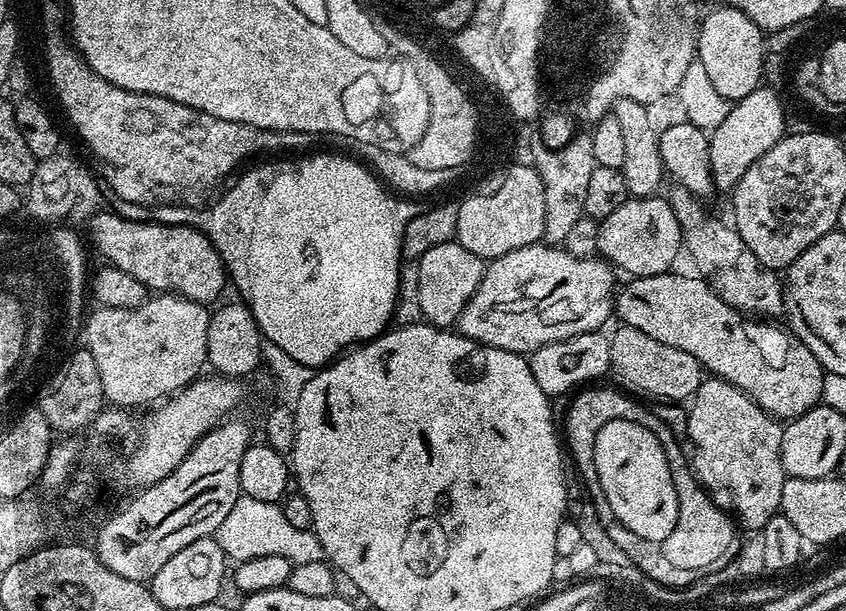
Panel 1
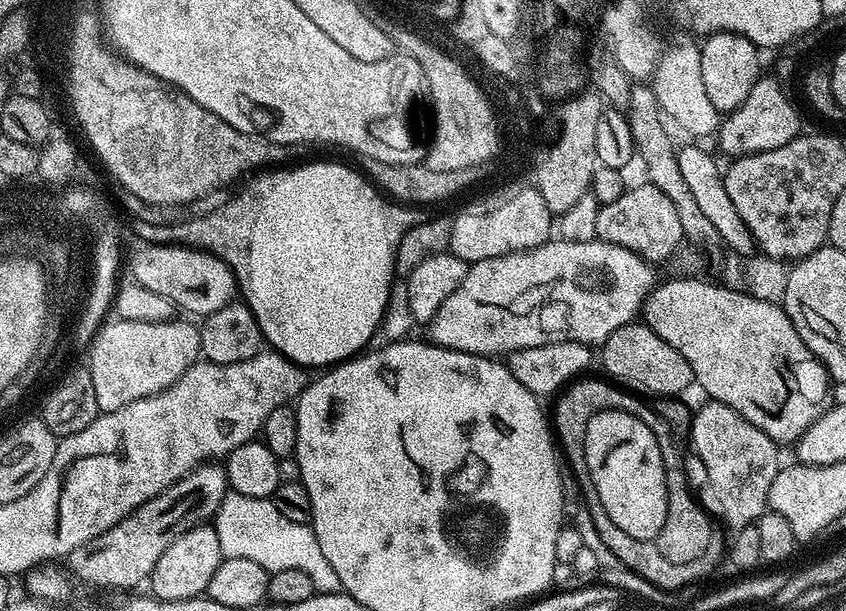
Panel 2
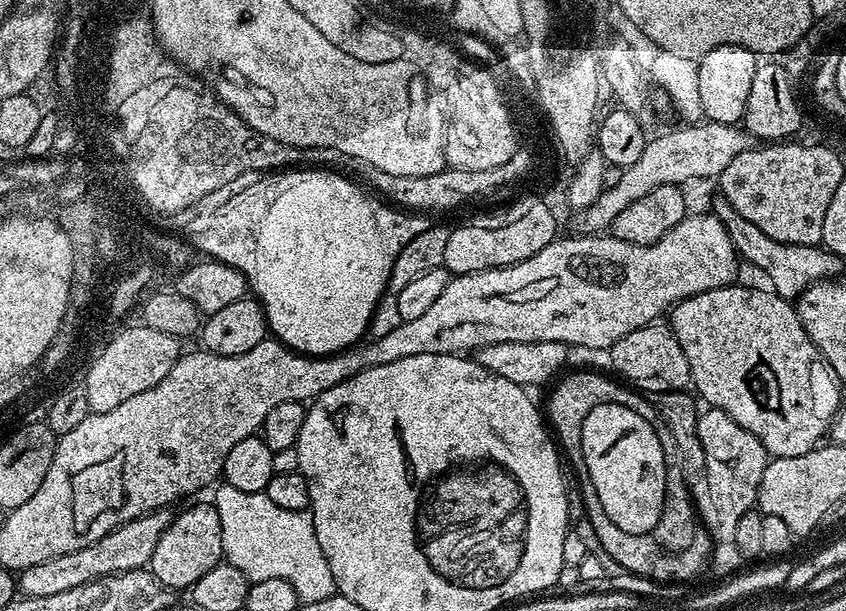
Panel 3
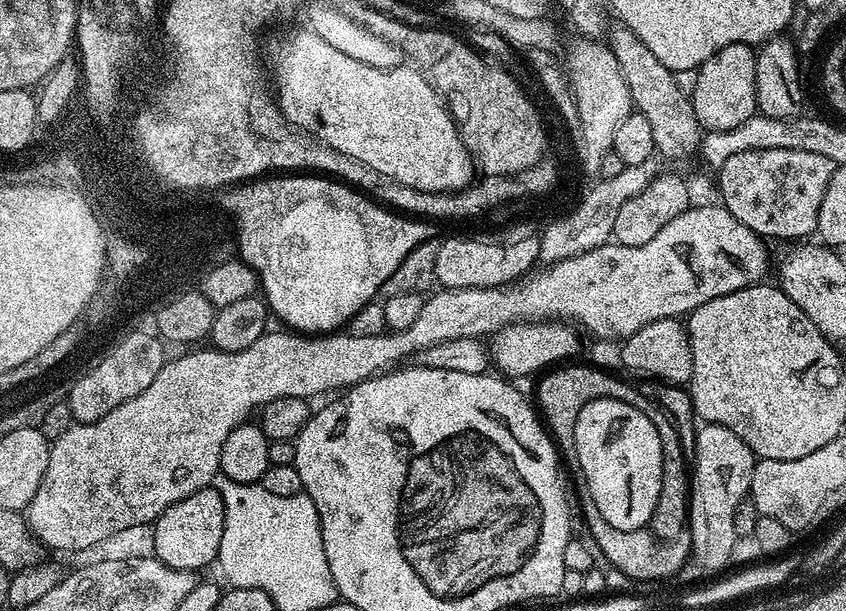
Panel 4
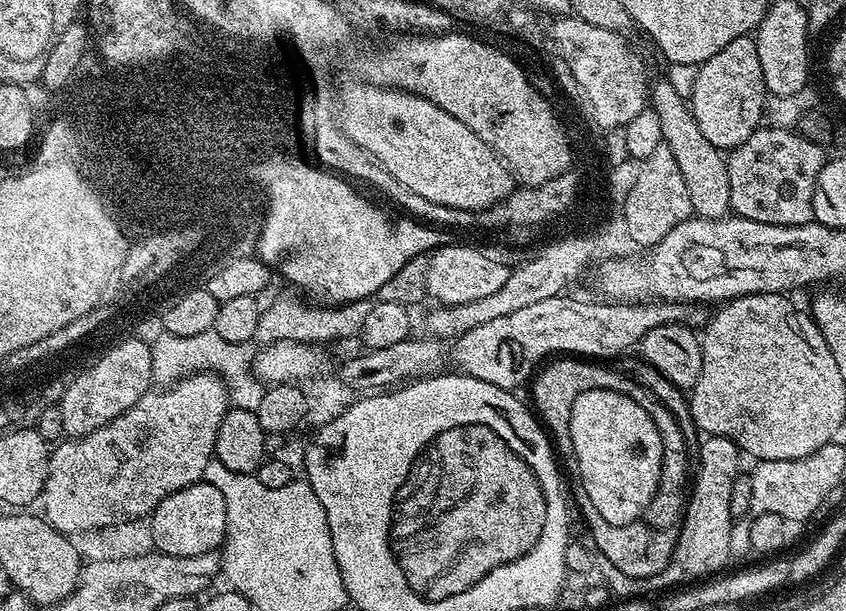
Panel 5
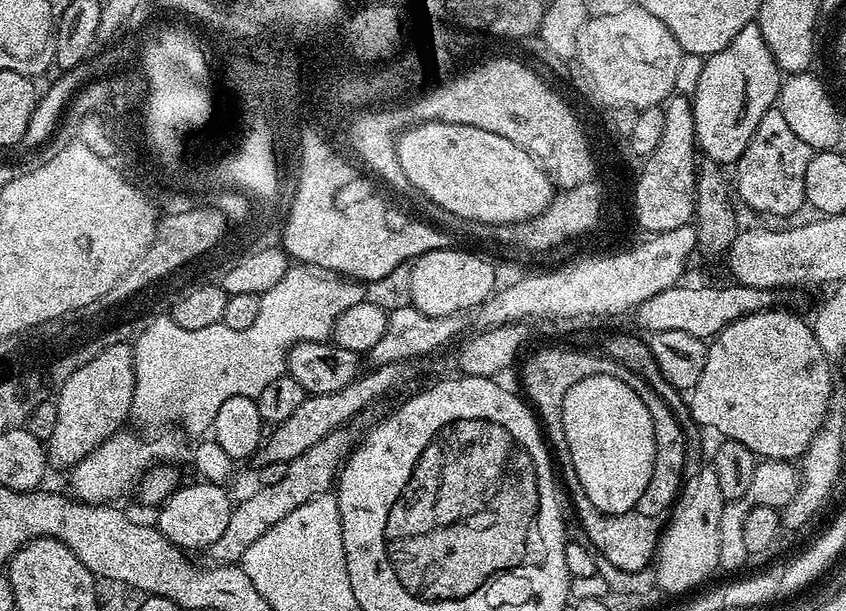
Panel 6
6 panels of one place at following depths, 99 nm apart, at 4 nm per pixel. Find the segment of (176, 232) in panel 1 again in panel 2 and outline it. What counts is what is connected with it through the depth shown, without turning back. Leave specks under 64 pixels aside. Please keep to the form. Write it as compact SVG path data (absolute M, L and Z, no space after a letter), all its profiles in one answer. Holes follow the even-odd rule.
M148 244L132 260L131 279L137 284L170 298L177 309L193 312L197 318L214 314L237 299L236 275L217 256L198 248L178 244Z

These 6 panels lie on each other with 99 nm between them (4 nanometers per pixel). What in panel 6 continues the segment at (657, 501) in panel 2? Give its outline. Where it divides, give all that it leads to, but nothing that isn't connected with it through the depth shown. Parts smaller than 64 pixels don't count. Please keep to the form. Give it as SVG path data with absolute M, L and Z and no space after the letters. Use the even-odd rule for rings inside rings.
M610 374L582 378L582 382L574 382L574 386L566 390L566 398L562 402L562 426L566 430L566 442L574 462L574 471L578 474L578 482L582 482L582 490L586 490L586 498L590 498L590 502L594 502L594 506L606 514L633 511L638 498L642 498L642 490L646 490L650 482L656 453L654 422L642 398L638 398L638 394L634 394L626 382L610 378Z

